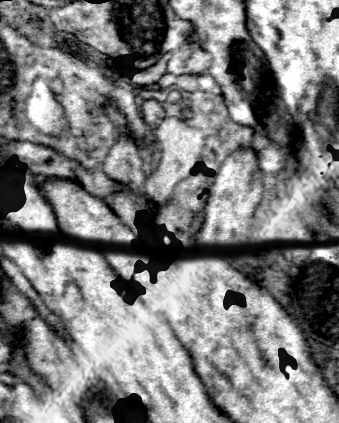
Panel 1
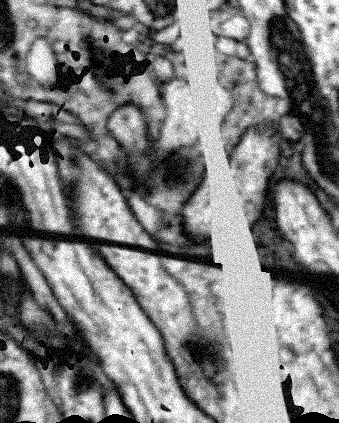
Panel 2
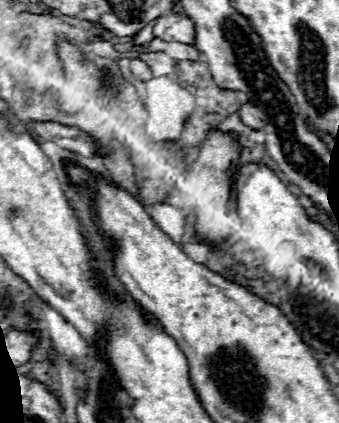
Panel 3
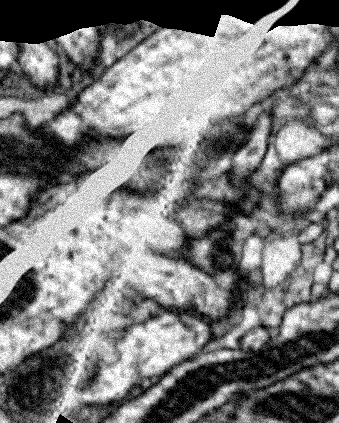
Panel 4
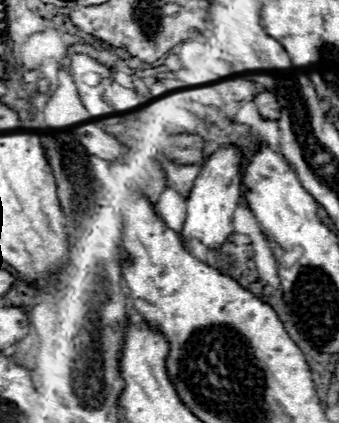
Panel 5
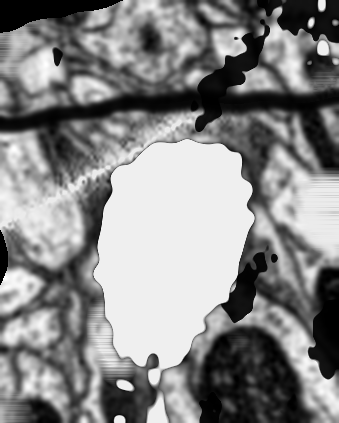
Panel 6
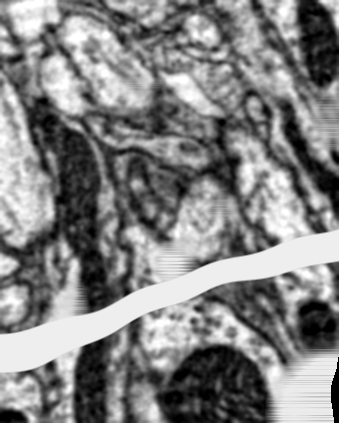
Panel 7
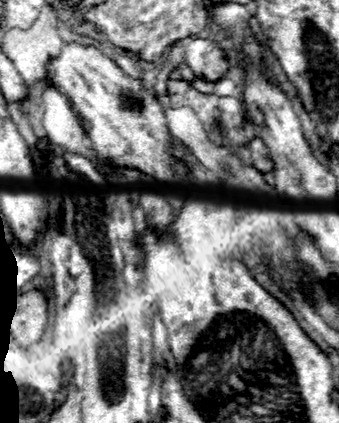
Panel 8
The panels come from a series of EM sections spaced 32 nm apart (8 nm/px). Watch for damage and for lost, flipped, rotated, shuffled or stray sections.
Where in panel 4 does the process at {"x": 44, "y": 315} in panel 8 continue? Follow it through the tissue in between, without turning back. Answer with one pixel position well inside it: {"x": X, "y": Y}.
{"x": 39, "y": 56}

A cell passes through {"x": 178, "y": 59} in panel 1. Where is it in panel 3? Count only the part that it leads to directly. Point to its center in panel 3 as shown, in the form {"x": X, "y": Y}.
{"x": 170, "y": 28}

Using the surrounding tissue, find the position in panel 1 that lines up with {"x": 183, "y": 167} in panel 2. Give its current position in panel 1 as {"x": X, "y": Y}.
{"x": 184, "y": 202}

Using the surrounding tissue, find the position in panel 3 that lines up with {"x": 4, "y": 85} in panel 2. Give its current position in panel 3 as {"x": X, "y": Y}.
{"x": 3, "y": 105}

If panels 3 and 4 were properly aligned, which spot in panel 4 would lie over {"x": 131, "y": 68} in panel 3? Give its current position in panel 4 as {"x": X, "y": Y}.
{"x": 310, "y": 224}

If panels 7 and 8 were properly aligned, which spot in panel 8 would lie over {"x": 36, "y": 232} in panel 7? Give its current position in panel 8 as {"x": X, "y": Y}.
{"x": 47, "y": 231}

